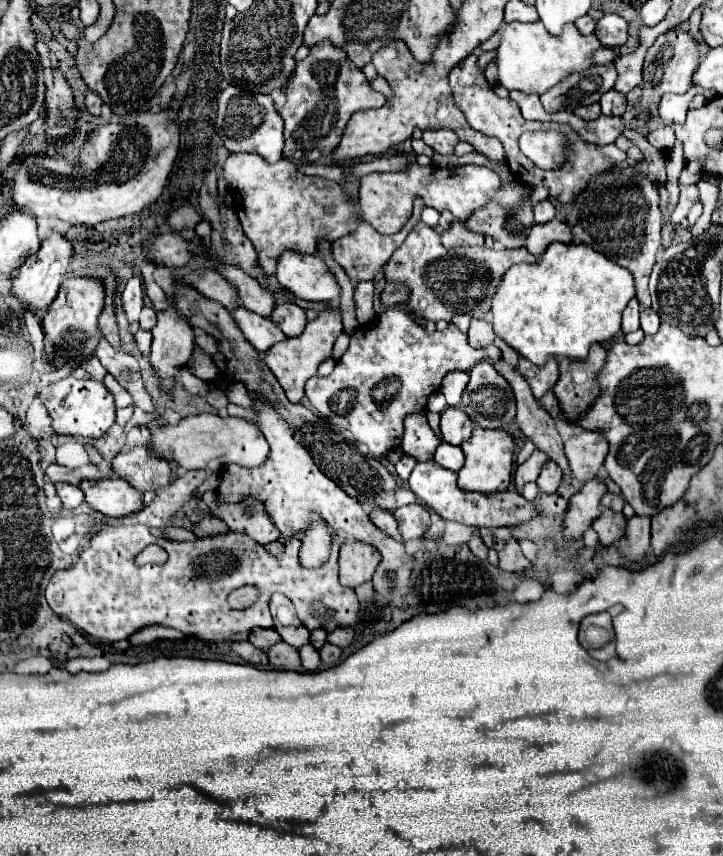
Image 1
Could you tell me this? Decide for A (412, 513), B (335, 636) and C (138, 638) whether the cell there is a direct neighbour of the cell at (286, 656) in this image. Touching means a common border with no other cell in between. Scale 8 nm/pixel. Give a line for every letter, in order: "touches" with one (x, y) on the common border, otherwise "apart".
A: apart
B: apart
C: apart

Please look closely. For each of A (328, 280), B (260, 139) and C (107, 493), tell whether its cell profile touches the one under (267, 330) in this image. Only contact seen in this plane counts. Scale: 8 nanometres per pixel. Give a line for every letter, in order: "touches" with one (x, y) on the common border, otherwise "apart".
A: apart
B: apart
C: apart

